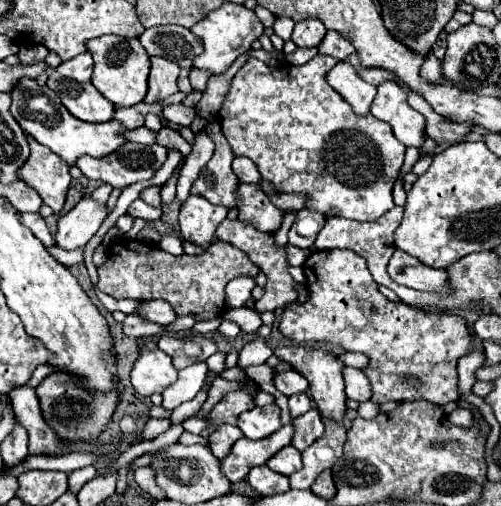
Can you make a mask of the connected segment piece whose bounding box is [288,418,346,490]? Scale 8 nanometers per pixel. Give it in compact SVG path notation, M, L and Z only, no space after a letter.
M324 418L324 434L302 452L302 470L294 472L290 478L290 488L298 488L298 490L308 490L312 480L316 480L316 476L326 470L332 468L334 462L342 456L342 448L346 442L346 426L344 422L336 422L332 418Z

